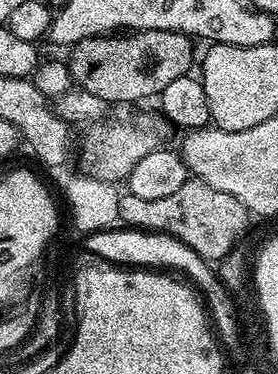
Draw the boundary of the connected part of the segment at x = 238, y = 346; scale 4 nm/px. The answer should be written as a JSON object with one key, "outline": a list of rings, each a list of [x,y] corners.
{"outline":[[[111,228],[110,256],[106,262],[124,268],[159,268],[162,270],[186,272],[187,276],[185,275],[185,277],[201,294],[209,319],[223,351],[233,356],[241,355],[246,351],[238,330],[235,310],[237,307],[232,294],[227,291],[211,263],[204,261],[202,257],[196,255],[196,252],[192,251],[192,248],[188,248],[179,238],[154,231],[135,230],[133,228]]]}

